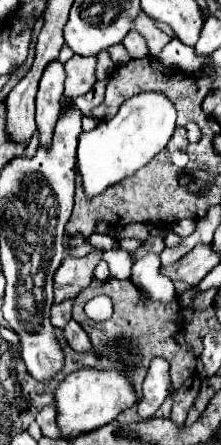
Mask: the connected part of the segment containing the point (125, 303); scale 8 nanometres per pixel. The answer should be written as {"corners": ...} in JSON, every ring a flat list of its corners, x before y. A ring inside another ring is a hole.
{"corners":[[93,279,91,285,87,289,83,289,73,303,73,319,77,323,81,323,81,327,89,333,93,349,101,355,101,357,109,357,111,361,119,361,123,363,123,367,127,369,127,373,131,375,137,393,141,393,141,383,145,379,145,373,149,369,149,363,153,357,163,357,169,361,171,365,171,393,167,395,165,403,161,405,161,409,155,413,155,417,169,417,171,407,173,407,173,393,177,391,177,387,195,373,195,355,191,351,191,345,185,343,183,339,183,325,177,323,175,315,179,311,179,303,173,301,171,305,161,305,157,301,145,301,139,293,139,289,135,289,135,285,131,281,119,281,119,279,107,279,107,281,97,281],[95,295,109,295,113,299,113,307,115,313,111,319,107,319,105,323,95,323,91,321,85,313,83,313,83,305,95,297],[117,337,125,337,123,341,131,341,137,343,137,347,117,347,119,339]]}

